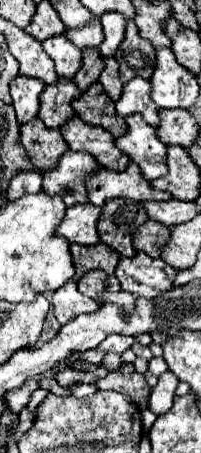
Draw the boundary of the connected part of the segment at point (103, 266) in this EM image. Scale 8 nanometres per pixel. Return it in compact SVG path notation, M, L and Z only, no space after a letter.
M97 243L91 247L71 245L71 255L73 255L73 265L77 269L77 273L73 277L75 281L93 269L101 269L107 275L115 275L115 267L121 259L121 255L105 243Z

